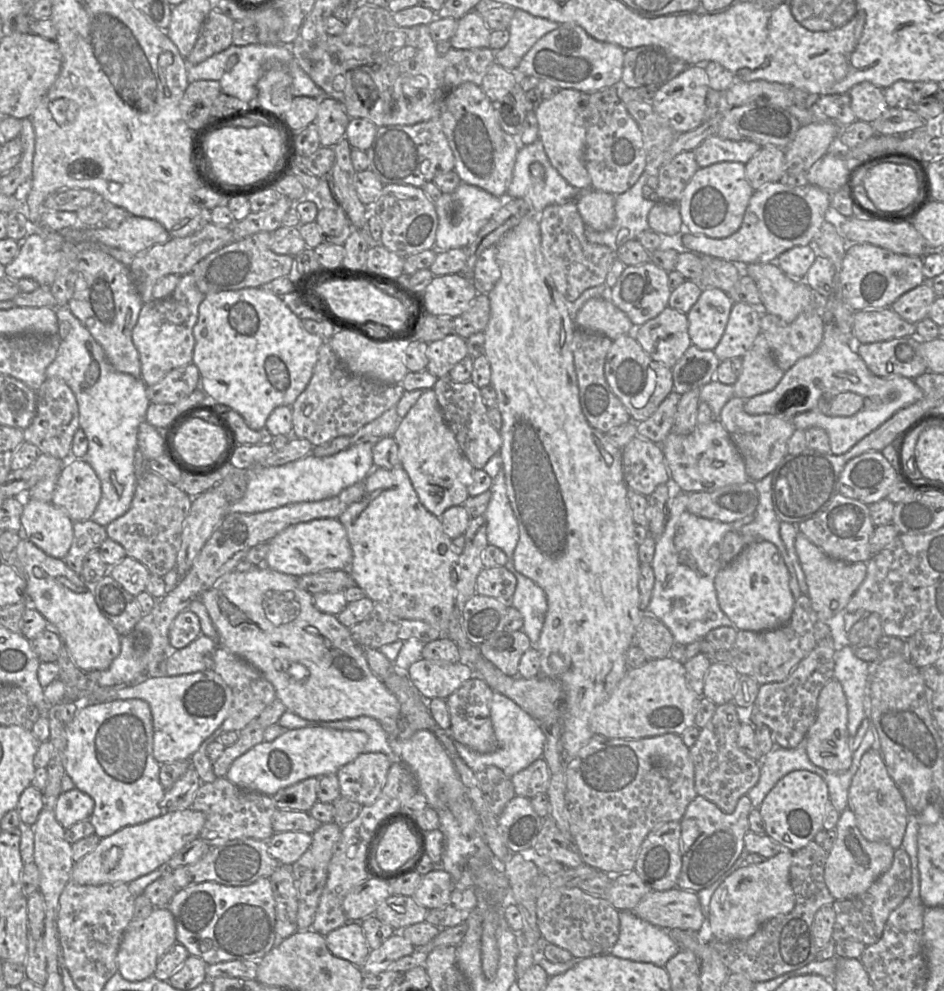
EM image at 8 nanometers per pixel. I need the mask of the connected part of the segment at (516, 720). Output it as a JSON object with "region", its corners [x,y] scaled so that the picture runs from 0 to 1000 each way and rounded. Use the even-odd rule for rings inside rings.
{"region":[[[524,698],[519,711],[520,728],[528,748],[528,754],[520,760],[507,760],[481,748],[482,756],[494,772],[503,780],[522,772],[530,775],[538,784],[556,776],[570,765],[575,765],[577,742],[571,730],[537,702]]]}

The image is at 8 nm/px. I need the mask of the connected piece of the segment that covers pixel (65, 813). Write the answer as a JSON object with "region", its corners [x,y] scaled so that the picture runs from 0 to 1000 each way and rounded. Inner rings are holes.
{"region":[[[78,795],[63,802],[57,814],[57,821],[65,834],[71,837],[85,828],[94,827],[99,817],[97,804]]]}

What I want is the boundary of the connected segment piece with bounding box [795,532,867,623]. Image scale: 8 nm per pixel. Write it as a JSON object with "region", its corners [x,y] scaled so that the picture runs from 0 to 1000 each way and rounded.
{"region":[[[845,537],[842,553],[856,590],[856,599],[860,614],[867,623],[875,629],[887,619],[895,616],[900,603],[915,586],[918,579],[916,567],[898,568],[874,559],[853,540]]]}

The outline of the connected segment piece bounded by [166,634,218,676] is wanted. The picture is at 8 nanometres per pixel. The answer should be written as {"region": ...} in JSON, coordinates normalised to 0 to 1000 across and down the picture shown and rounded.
{"region":[[[212,640],[199,652],[191,656],[181,656],[176,663],[178,682],[202,680],[218,676],[216,663],[226,660],[231,649],[216,640]]]}

